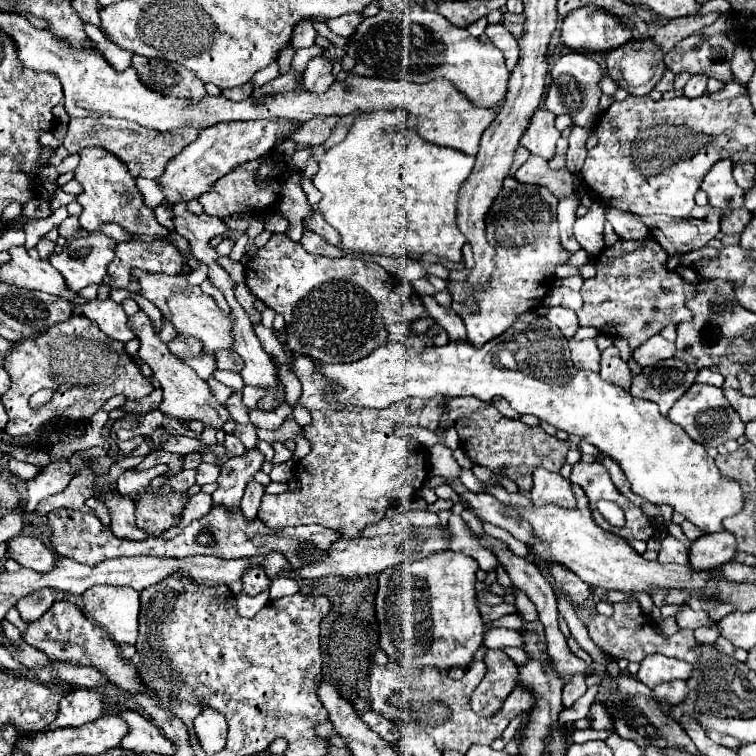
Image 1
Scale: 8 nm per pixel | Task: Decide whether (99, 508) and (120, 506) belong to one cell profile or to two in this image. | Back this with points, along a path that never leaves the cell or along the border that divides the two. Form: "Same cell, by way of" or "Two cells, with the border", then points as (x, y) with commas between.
Two cells, with the border (101, 497), (111, 515), (110, 527)

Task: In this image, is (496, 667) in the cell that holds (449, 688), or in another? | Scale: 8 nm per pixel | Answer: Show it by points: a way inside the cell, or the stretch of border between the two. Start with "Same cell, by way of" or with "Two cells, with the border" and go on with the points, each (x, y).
Two cells, with the border (484, 660), (485, 665), (487, 665), (487, 673), (485, 673), (485, 677), (483, 677), (477, 689), (470, 696), (470, 704), (475, 713), (485, 716)

